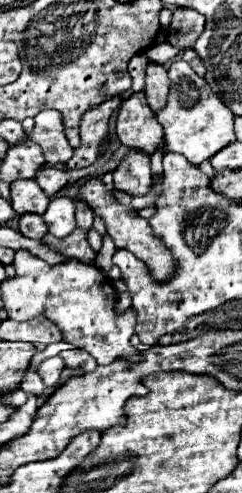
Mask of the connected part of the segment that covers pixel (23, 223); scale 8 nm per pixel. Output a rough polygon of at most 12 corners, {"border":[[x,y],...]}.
{"border":[[23,214],[19,232],[27,238],[41,240],[47,224],[39,214]]}

